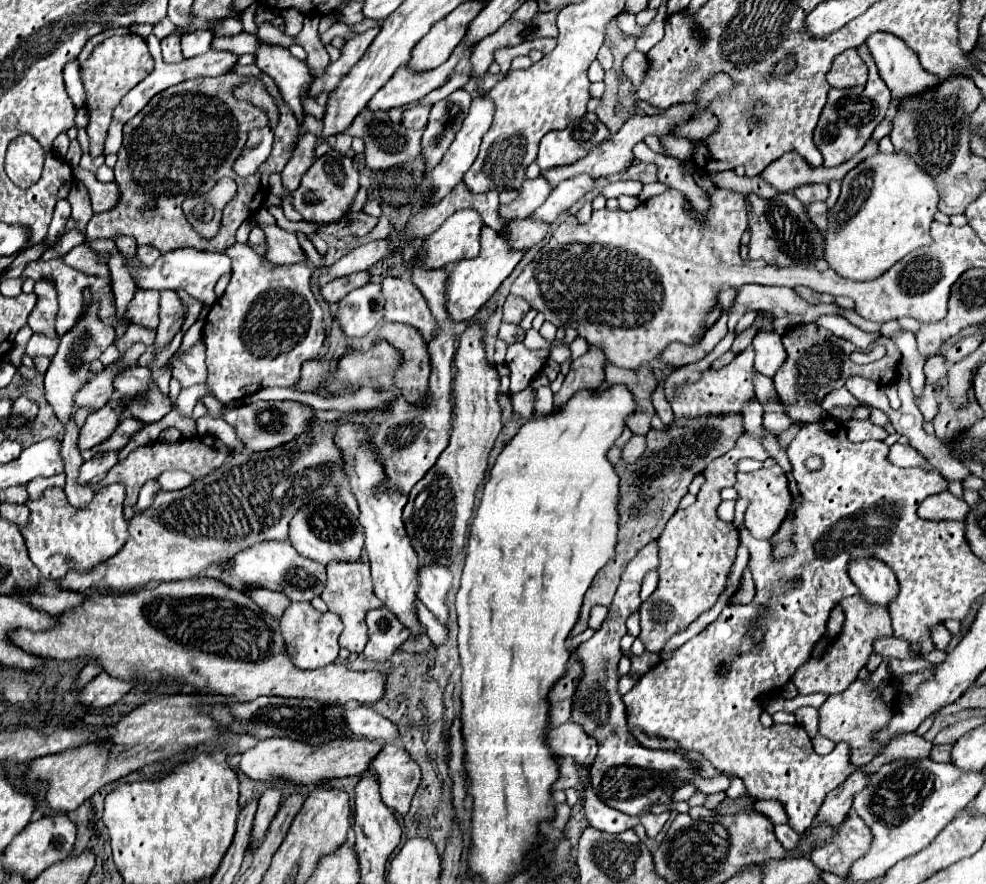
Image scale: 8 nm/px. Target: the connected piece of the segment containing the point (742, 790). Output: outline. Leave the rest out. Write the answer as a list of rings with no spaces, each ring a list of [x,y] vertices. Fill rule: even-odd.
[[[732,778],[732,782],[730,782],[730,786],[728,786],[726,794],[728,794],[728,798],[737,799],[739,797],[748,795],[748,792],[740,778]]]

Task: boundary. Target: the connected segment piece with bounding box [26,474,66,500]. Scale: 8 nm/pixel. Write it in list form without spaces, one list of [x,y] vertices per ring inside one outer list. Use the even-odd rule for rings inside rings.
[[[56,474],[56,476],[50,476],[48,478],[35,478],[28,483],[26,488],[29,497],[32,500],[37,500],[41,496],[42,491],[44,491],[46,488],[54,486],[64,486],[64,478],[66,478],[64,474]]]

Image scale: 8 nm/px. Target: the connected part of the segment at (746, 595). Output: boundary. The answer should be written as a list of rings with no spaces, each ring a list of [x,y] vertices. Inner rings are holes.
[[[748,566],[742,572],[742,580],[738,584],[736,594],[732,596],[732,600],[736,600],[736,604],[748,604],[754,598],[754,582],[752,582],[752,572],[748,570]]]

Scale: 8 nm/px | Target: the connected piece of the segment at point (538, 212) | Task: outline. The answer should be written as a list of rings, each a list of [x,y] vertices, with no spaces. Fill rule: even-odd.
[[[586,174],[560,182],[556,188],[552,188],[546,202],[532,212],[532,220],[546,222],[546,224],[554,222],[560,212],[566,212],[574,202],[578,202],[582,196],[586,196],[594,188],[596,188],[596,180],[588,178]]]

